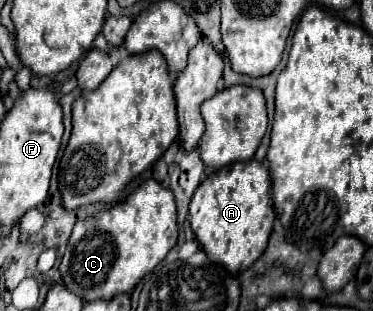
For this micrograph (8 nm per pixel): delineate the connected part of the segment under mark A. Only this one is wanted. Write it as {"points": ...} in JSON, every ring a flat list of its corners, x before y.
{"points":[[251,158,211,172,193,194,189,218,195,238,211,262,225,266,231,274,245,270,265,252,275,222,267,166]]}

